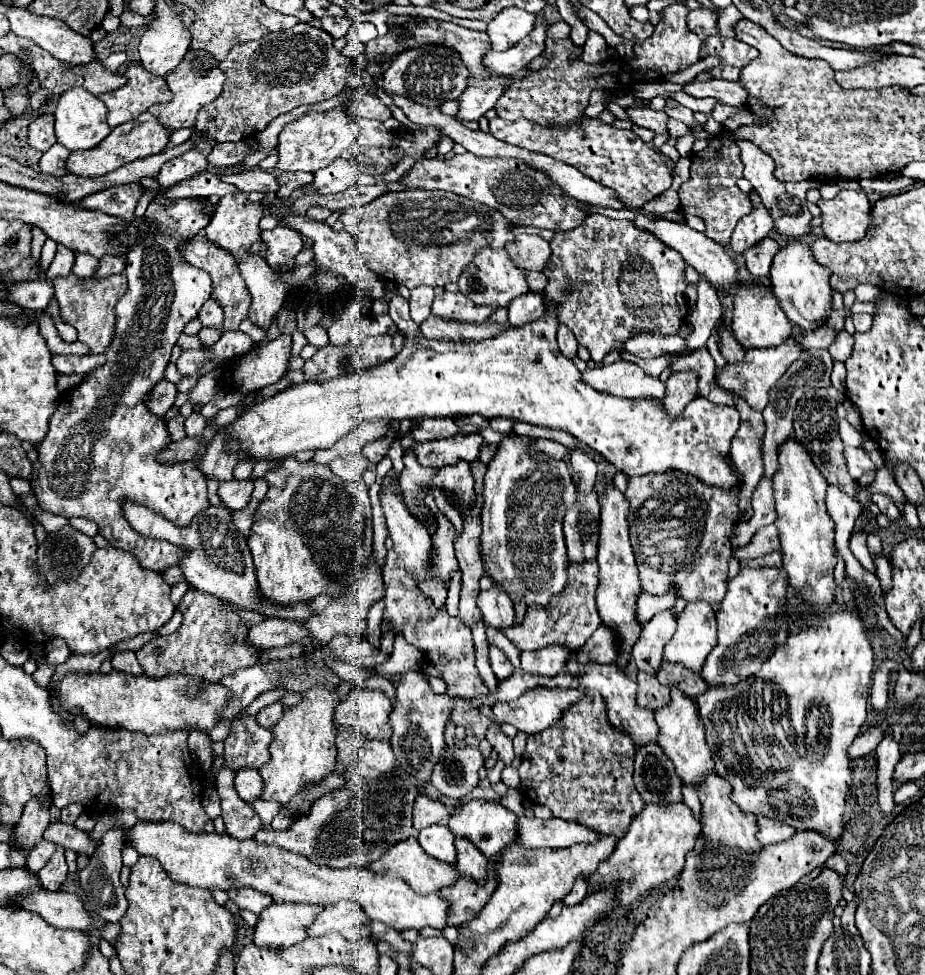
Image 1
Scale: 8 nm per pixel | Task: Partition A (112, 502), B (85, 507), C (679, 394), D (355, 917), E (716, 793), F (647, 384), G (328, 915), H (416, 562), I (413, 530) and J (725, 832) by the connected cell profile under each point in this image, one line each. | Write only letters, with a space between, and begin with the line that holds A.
A B
C
D G
E J
F
H I

